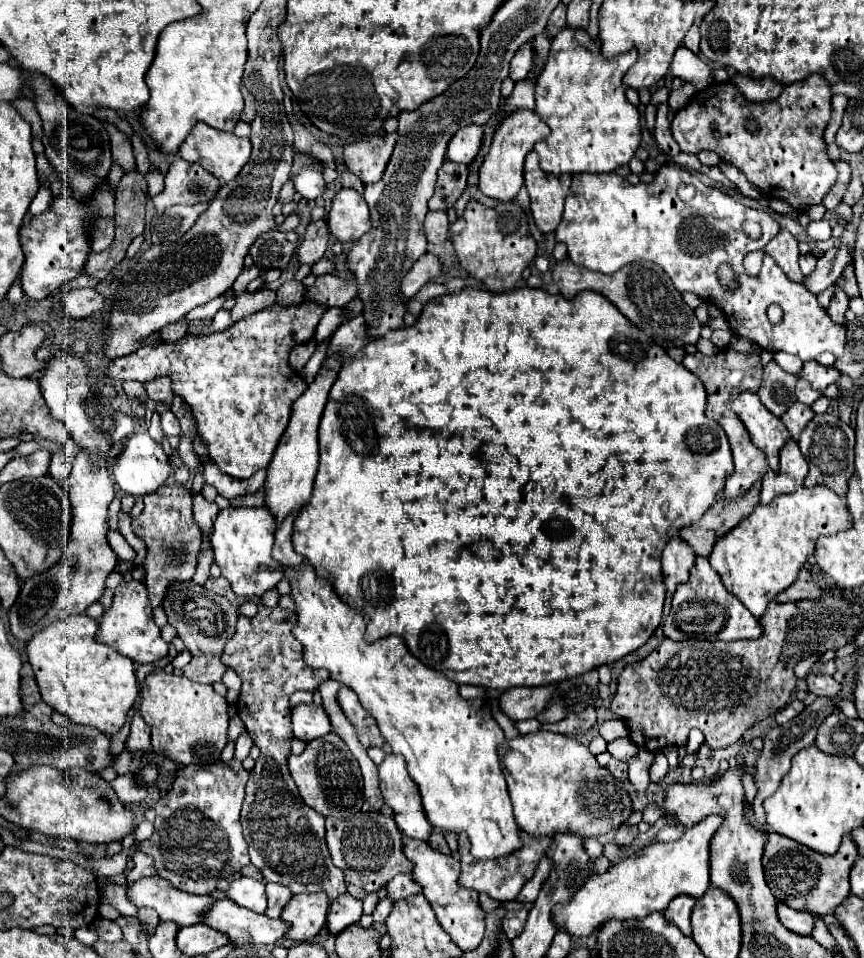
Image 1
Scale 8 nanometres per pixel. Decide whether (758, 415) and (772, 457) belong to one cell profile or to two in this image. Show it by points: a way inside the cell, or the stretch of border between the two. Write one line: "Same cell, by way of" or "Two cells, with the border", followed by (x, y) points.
Same cell, by way of (767, 430)

